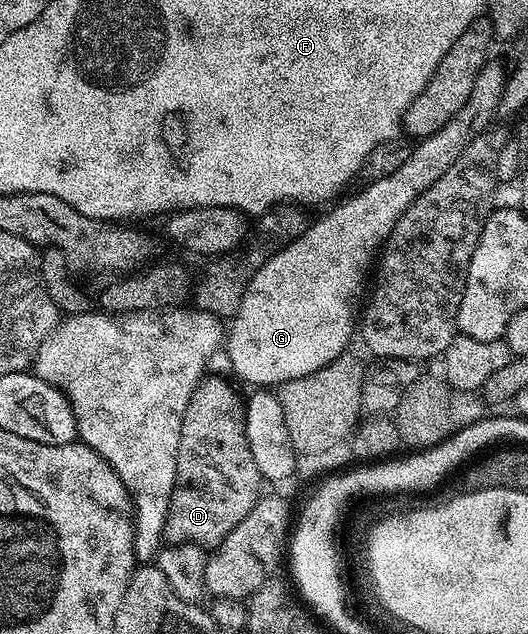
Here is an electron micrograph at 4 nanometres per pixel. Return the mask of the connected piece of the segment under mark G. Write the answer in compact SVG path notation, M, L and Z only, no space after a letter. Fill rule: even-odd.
M497 59L487 61L480 75L476 75L464 107L440 131L421 138L411 148L408 159L404 159L404 167L396 167L387 177L371 180L367 189L352 194L347 201L339 200L331 213L324 214L315 225L307 224L300 239L290 241L250 276L244 299L240 299L240 307L224 337L233 376L243 377L254 385L250 387L277 387L285 381L312 375L312 371L347 352L346 344L356 333L354 300L358 288L365 283L366 272L371 272L392 227L396 227L410 204L460 159L464 147L495 123L507 84L507 67Z

